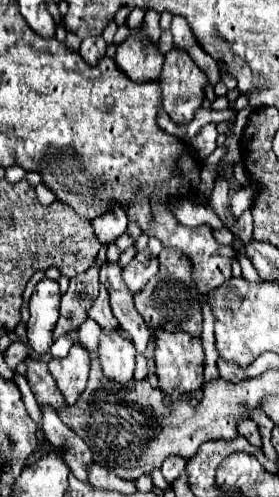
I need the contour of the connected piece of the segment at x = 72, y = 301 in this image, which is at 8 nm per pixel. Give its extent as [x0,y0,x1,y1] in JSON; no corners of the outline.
[53,265,98,341]

